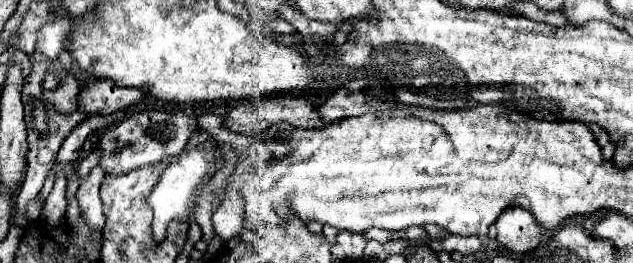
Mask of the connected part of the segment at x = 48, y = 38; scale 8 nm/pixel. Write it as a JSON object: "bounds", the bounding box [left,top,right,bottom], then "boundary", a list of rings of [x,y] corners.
{"bounds":[36,20,70,60],"boundary":[[[56,20],[56,22],[46,22],[38,30],[38,40],[36,40],[36,52],[42,52],[46,58],[56,60],[58,54],[66,48],[66,36],[70,32],[70,22],[68,20]]]}

